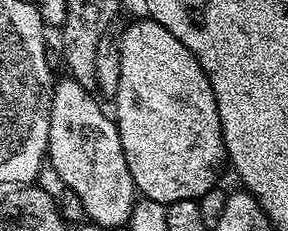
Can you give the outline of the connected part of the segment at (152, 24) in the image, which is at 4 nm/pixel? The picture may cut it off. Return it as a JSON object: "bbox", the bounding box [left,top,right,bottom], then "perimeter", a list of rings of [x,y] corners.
{"bbox":[115,18,227,206],"perimeter":[[[148,18],[126,26],[117,53],[119,90],[115,97],[115,123],[127,158],[127,170],[131,170],[138,193],[144,199],[166,206],[184,200],[200,200],[207,190],[218,187],[217,175],[227,164],[219,110],[207,74],[203,74],[195,54],[191,54],[191,50],[187,50],[171,30]]]}

